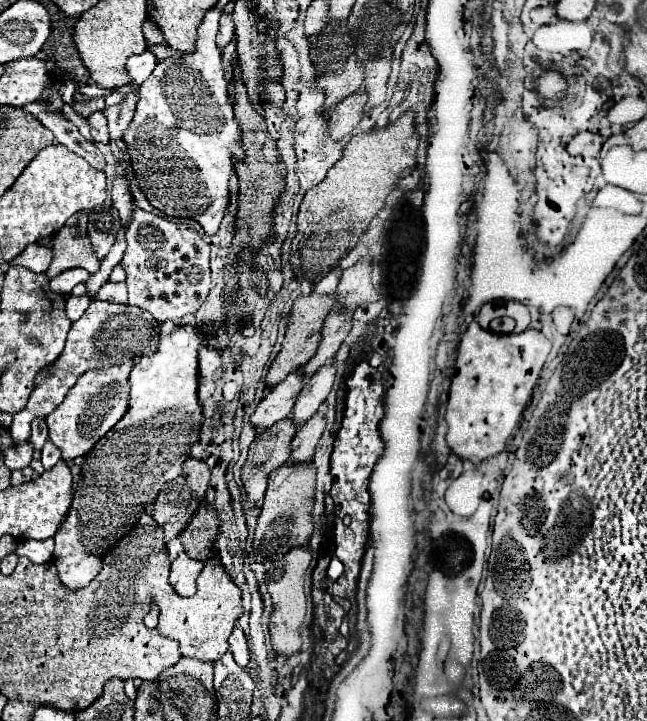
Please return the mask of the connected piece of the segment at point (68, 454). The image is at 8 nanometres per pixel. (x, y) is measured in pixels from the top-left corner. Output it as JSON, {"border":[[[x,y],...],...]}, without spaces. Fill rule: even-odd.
{"border":[[[132,362],[112,366],[106,372],[88,370],[78,378],[74,388],[66,394],[66,400],[46,416],[46,424],[50,430],[50,442],[62,452],[64,460],[72,460],[76,456],[86,454],[126,412],[128,408],[128,374],[132,370]]]}

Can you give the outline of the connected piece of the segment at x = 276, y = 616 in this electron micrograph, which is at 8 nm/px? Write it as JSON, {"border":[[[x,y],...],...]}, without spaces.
{"border":[[[292,548],[282,560],[274,562],[270,566],[270,570],[266,572],[266,586],[268,592],[274,600],[274,612],[270,618],[270,640],[272,640],[272,648],[278,656],[286,656],[290,658],[298,648],[300,648],[300,624],[304,620],[304,612],[306,612],[306,596],[304,596],[304,572],[310,564],[310,552],[308,548]]]}

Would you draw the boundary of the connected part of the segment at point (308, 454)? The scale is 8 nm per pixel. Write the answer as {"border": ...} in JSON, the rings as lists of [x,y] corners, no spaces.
{"border":[[[314,414],[302,428],[298,428],[296,436],[290,442],[290,462],[292,464],[308,464],[314,456],[314,448],[324,432],[326,418],[322,414]]]}

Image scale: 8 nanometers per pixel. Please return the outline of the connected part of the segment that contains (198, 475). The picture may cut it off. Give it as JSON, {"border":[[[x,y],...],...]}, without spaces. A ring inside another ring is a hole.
{"border":[[[188,458],[184,464],[182,464],[182,476],[174,478],[170,484],[164,484],[158,498],[154,500],[154,506],[152,506],[152,516],[154,520],[164,528],[164,538],[166,542],[170,538],[174,538],[180,530],[186,528],[186,524],[190,522],[192,514],[196,512],[196,508],[200,506],[200,502],[204,500],[204,492],[206,492],[206,486],[208,486],[208,480],[210,480],[210,468],[206,466],[204,460],[198,460],[198,458]]]}

